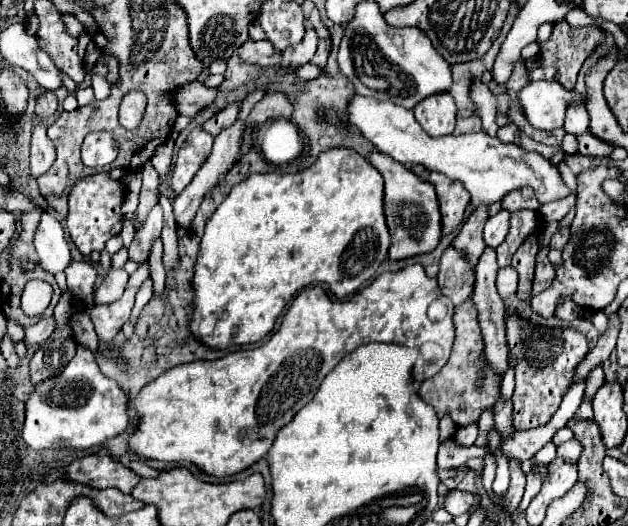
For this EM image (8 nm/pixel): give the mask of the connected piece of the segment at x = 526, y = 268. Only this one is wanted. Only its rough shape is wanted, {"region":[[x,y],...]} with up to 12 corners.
{"region":[[531,233],[513,255],[519,297],[531,297],[537,235]]}

